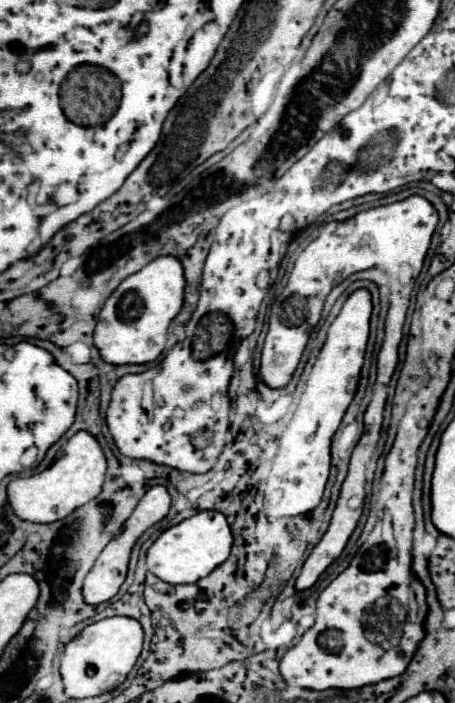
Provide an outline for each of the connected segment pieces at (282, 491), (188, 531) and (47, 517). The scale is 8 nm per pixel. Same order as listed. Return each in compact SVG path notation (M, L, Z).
M357 289L345 301L337 319L329 325L327 341L311 369L299 407L289 421L273 469L265 483L265 513L267 517L291 517L313 511L323 497L323 491L330 474L331 439L353 401L363 355L369 337L371 317L371 295L365 289Z
M199 511L197 515L167 529L147 551L147 569L165 583L185 585L207 577L215 567L227 561L233 545L229 523L219 511Z
M77 431L67 445L61 447L49 469L37 475L15 477L7 485L7 499L19 519L31 523L53 523L95 499L101 493L106 471L107 461L97 439L87 431Z

